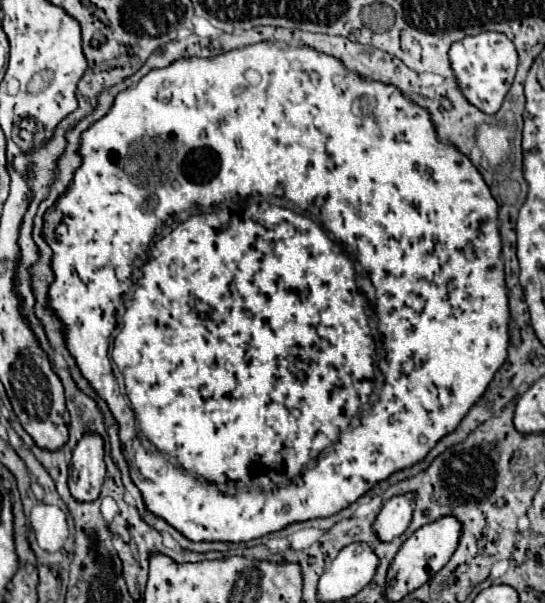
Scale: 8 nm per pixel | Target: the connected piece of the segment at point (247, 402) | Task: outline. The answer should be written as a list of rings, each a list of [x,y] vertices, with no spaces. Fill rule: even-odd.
[[[264,40],[264,42],[258,42],[258,44],[250,44],[250,46],[244,46],[244,48],[236,48],[236,50],[224,52],[224,54],[220,54],[220,56],[212,56],[212,58],[180,58],[180,60],[172,62],[170,66],[166,66],[166,68],[154,68],[154,70],[150,70],[146,76],[142,76],[142,78],[138,80],[138,84],[134,84],[134,86],[122,90],[122,92],[116,96],[116,100],[114,100],[112,108],[108,110],[108,114],[102,116],[98,122],[94,122],[92,126],[88,126],[88,128],[80,134],[78,156],[80,156],[82,162],[80,162],[80,166],[76,168],[74,178],[72,178],[70,186],[66,188],[66,192],[64,192],[64,194],[56,200],[56,204],[54,204],[58,210],[52,206],[52,208],[46,212],[48,228],[44,230],[44,240],[50,244],[50,250],[52,250],[50,268],[52,268],[52,272],[54,272],[54,282],[48,286],[48,306],[50,306],[52,312],[58,316],[58,320],[64,324],[62,334],[64,334],[64,340],[66,340],[66,348],[68,348],[70,354],[74,356],[76,366],[80,368],[80,374],[90,382],[90,386],[96,390],[96,394],[108,404],[108,408],[110,408],[114,420],[116,420],[117,424],[120,426],[119,438],[121,443],[133,441],[137,436],[136,420],[138,420],[138,432],[140,432],[150,444],[154,444],[158,452],[168,454],[168,458],[174,460],[174,462],[180,466],[180,468],[178,468],[176,464],[172,464],[172,462],[170,462],[166,456],[162,456],[162,454],[146,452],[142,446],[136,446],[136,466],[130,470],[130,478],[132,478],[132,482],[136,484],[136,488],[140,490],[142,500],[144,500],[144,506],[148,508],[148,512],[154,514],[154,516],[158,516],[158,518],[162,518],[162,520],[166,520],[172,528],[176,528],[176,530],[178,530],[182,536],[186,536],[190,542],[248,542],[248,540],[254,540],[254,538],[262,538],[262,536],[266,536],[266,534],[270,534],[270,532],[284,530],[286,526],[296,524],[296,522],[306,522],[306,520],[326,518],[326,516],[338,514],[340,510],[344,510],[344,508],[348,508],[350,504],[354,504],[358,498],[362,498],[366,492],[370,492],[376,484],[384,482],[384,480],[386,480],[388,476],[392,476],[394,472],[400,472],[400,470],[404,470],[404,468],[414,466],[416,462],[422,462],[422,460],[426,458],[426,454],[436,446],[436,442],[438,442],[440,438],[448,436],[450,432],[454,432],[454,430],[458,428],[462,416],[472,408],[472,404],[476,404],[476,400],[480,400],[480,396],[484,396],[484,392],[486,392],[488,384],[492,382],[494,374],[500,370],[500,366],[502,366],[502,364],[506,362],[506,358],[508,358],[508,322],[510,322],[510,316],[508,316],[508,314],[510,314],[510,310],[508,310],[508,298],[506,298],[506,292],[504,292],[506,280],[504,280],[504,262],[502,262],[502,254],[500,254],[500,252],[502,252],[502,240],[500,240],[500,232],[498,232],[498,204],[496,204],[496,200],[492,198],[490,188],[486,186],[486,182],[482,180],[482,176],[480,176],[480,172],[474,168],[474,164],[472,164],[456,146],[452,146],[450,142],[442,142],[442,140],[438,138],[436,126],[434,126],[434,122],[430,120],[430,112],[428,112],[426,108],[414,104],[414,102],[412,102],[410,98],[406,98],[406,96],[402,94],[402,90],[396,88],[394,84],[384,84],[384,82],[380,82],[380,80],[364,80],[360,74],[350,72],[350,70],[342,64],[342,60],[336,58],[336,56],[318,52],[318,50],[314,50],[314,48],[310,48],[310,46],[304,46],[304,44],[286,46],[286,48],[282,50],[282,48],[278,48],[274,42],[266,42],[266,40]],[[234,196],[284,198],[284,200],[290,200],[292,204],[296,204],[302,212],[310,212],[310,214],[314,214],[314,216],[318,216],[318,212],[320,212],[320,218],[326,222],[328,232],[334,234],[334,236],[336,236],[338,240],[342,240],[344,244],[348,244],[348,254],[350,254],[354,260],[356,260],[356,256],[358,256],[360,264],[366,268],[368,276],[372,278],[372,284],[376,286],[376,300],[378,300],[378,302],[376,302],[376,312],[378,312],[378,318],[380,318],[378,328],[380,328],[380,332],[384,334],[384,356],[382,356],[382,362],[378,364],[378,368],[384,372],[386,380],[384,380],[384,386],[382,386],[382,390],[380,390],[380,394],[378,394],[378,400],[376,400],[376,402],[370,406],[370,410],[360,418],[360,424],[358,424],[354,430],[348,430],[348,426],[350,426],[350,422],[352,422],[354,418],[358,418],[360,408],[370,400],[370,394],[372,394],[372,390],[374,390],[374,352],[376,352],[376,344],[374,344],[372,328],[370,328],[372,306],[370,306],[368,298],[364,296],[364,292],[360,292],[360,288],[358,288],[358,284],[356,284],[356,278],[354,278],[354,274],[356,274],[356,262],[354,262],[348,254],[344,254],[342,246],[338,246],[338,244],[328,236],[326,228],[324,228],[320,222],[308,218],[306,214],[296,212],[296,210],[290,210],[290,208],[284,208],[284,206],[278,206],[278,204],[272,204],[272,202],[268,202],[268,200],[264,200],[264,202],[238,200],[238,202],[234,202],[234,204],[226,204],[226,198],[234,198]],[[191,210],[198,210],[198,212],[196,212],[196,214],[188,214],[188,218],[180,220],[168,234],[162,234],[163,229],[168,224],[167,222],[173,222],[174,218],[177,219],[179,214],[186,214]],[[134,268],[140,268],[140,274],[142,274],[142,276],[136,280],[136,290],[134,290],[132,298],[126,300],[126,310],[124,310],[124,316],[122,316],[122,326],[120,326],[120,330],[118,330],[118,334],[116,334],[116,338],[114,338],[114,344],[112,344],[112,360],[114,360],[114,364],[118,366],[120,374],[124,376],[126,396],[128,396],[128,400],[132,400],[132,408],[130,408],[130,402],[126,400],[126,396],[120,394],[118,388],[116,388],[116,382],[114,382],[114,376],[112,376],[112,360],[110,360],[110,356],[108,356],[108,348],[110,348],[110,342],[112,342],[114,314],[116,314],[116,308],[120,306],[120,296],[122,296],[122,294],[130,294],[132,288],[134,288],[134,284],[132,284],[132,272],[134,272]],[[476,308],[478,308],[480,312],[482,312],[482,310],[486,310],[486,312],[484,312],[484,314],[474,314]],[[324,450],[330,450],[330,452],[328,452],[328,456],[322,456],[322,458],[320,458],[320,454],[322,454]],[[254,480],[256,480],[258,488],[252,488]],[[216,484],[234,484],[236,490],[240,490],[240,492],[234,492],[234,494],[228,492],[228,494],[224,494],[224,492],[220,490],[220,486],[216,486]]]

